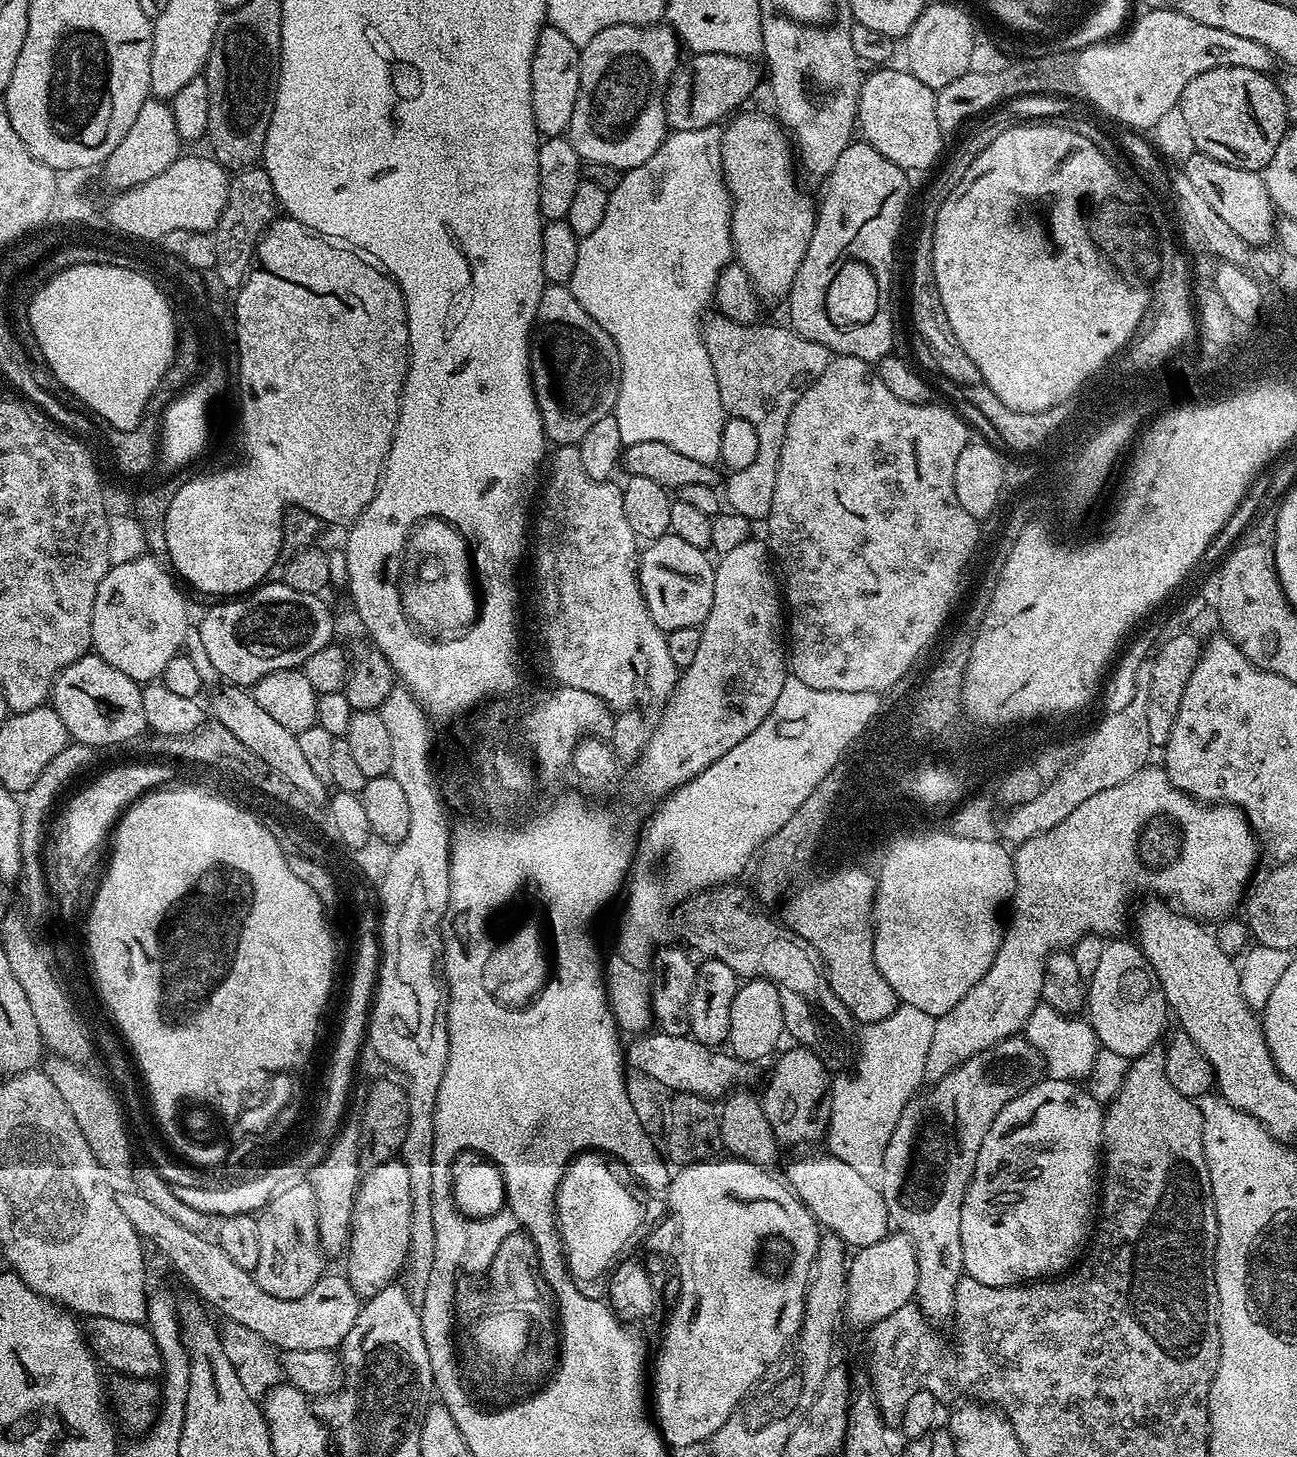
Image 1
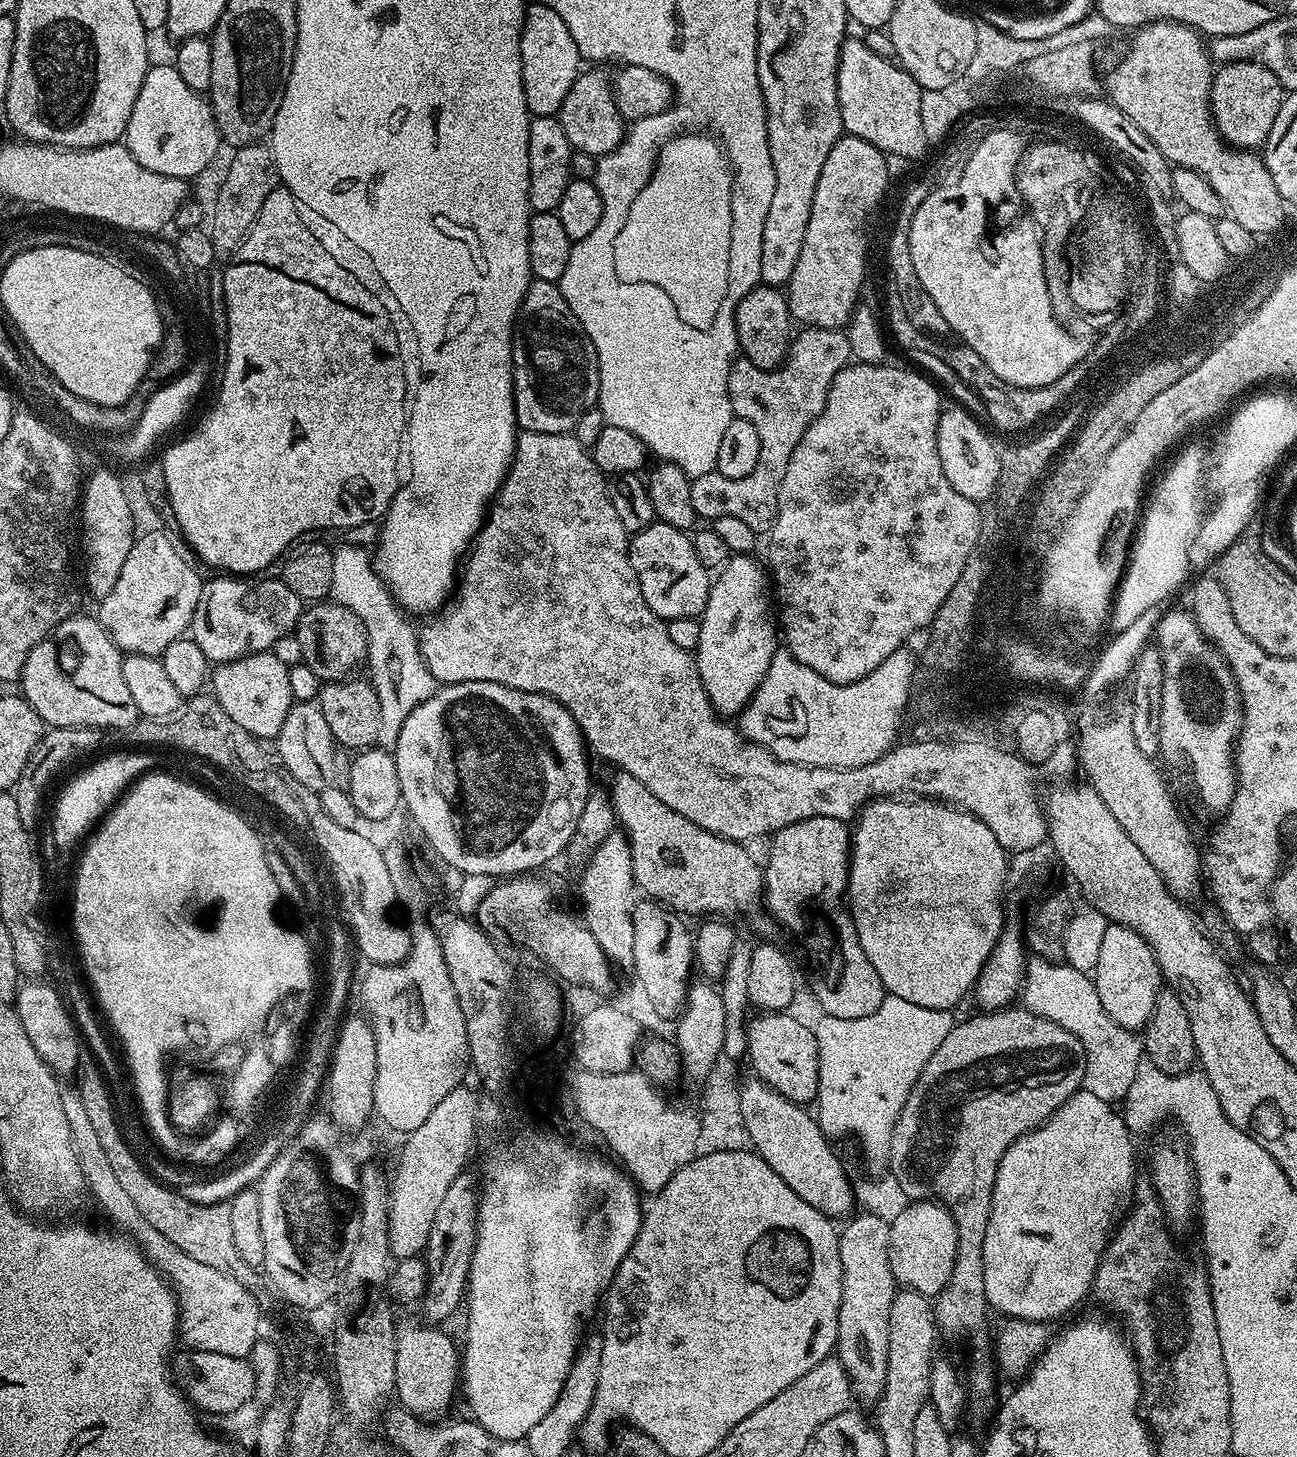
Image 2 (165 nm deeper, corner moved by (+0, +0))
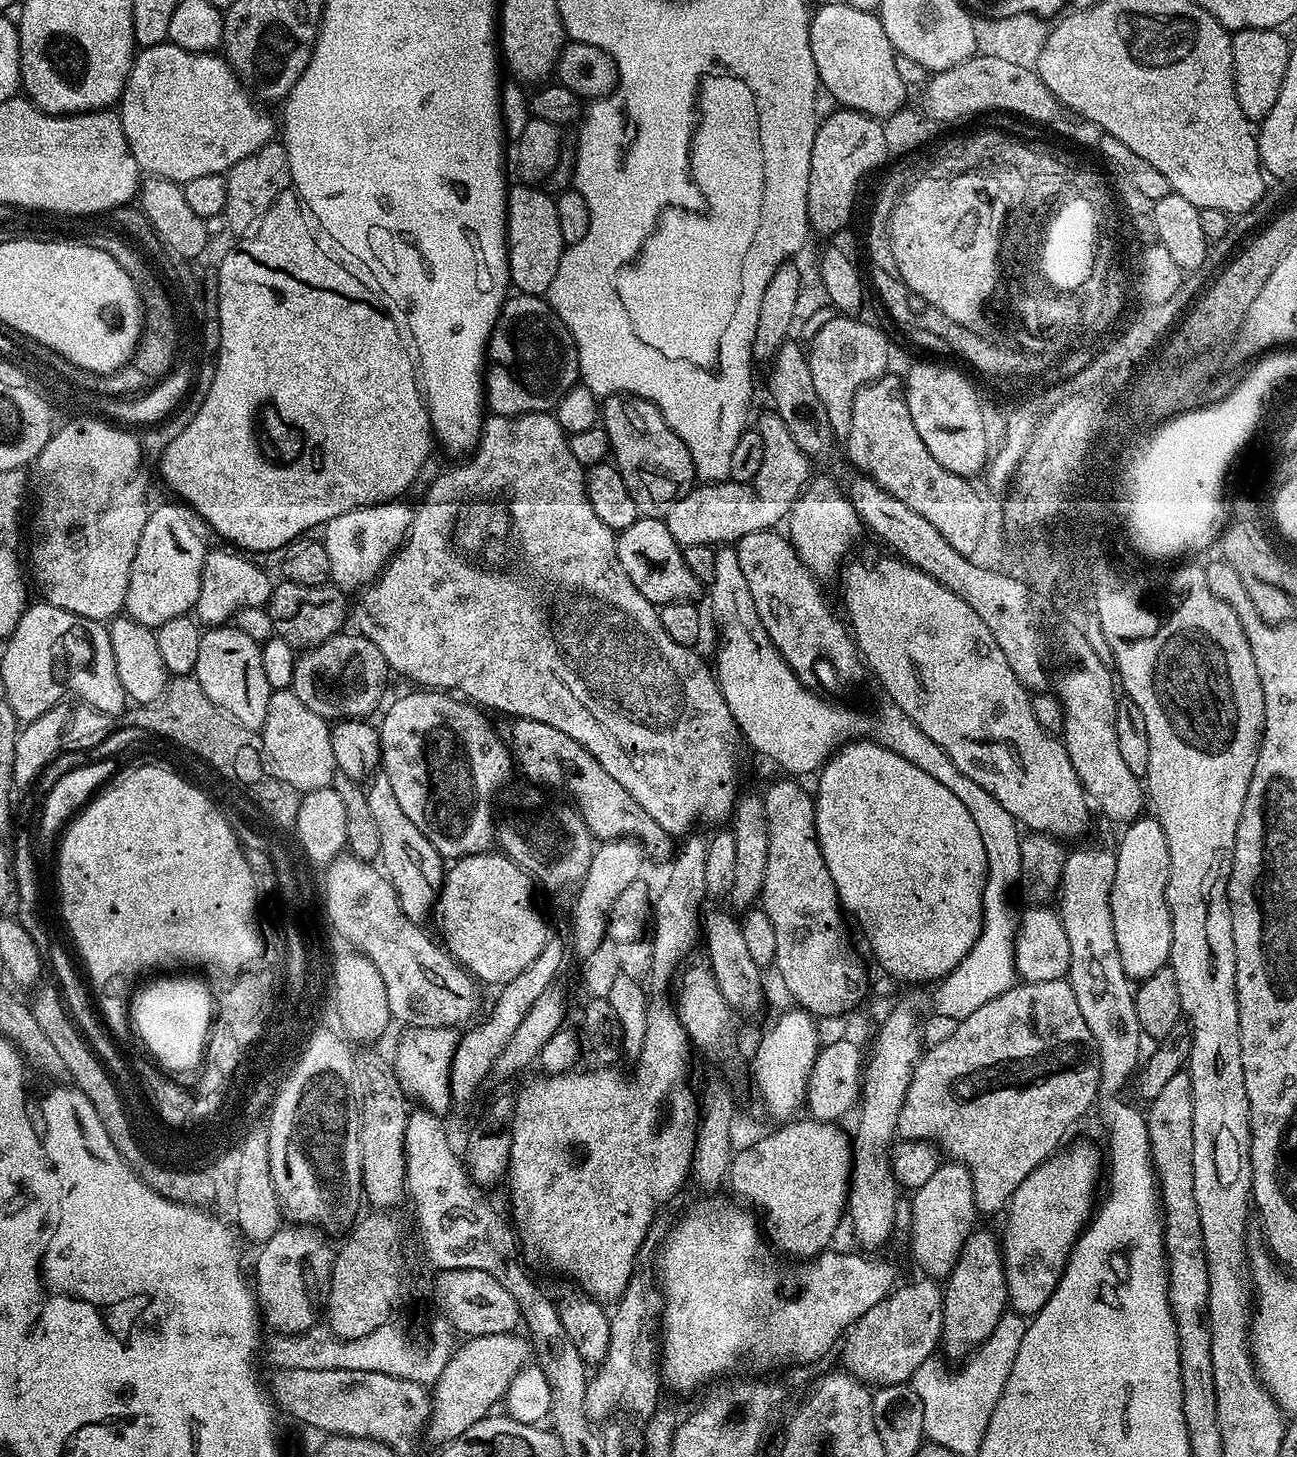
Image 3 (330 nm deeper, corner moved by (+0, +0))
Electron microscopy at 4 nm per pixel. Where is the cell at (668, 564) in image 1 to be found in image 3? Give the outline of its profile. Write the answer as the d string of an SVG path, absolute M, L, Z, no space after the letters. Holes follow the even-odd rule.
M654 516L638 518L616 537L618 562L622 562L622 570L626 570L626 578L634 582L651 604L663 606L679 600L695 601L696 595L702 591L702 585L694 574L690 574L690 566L686 566L684 548L670 534L663 519Z

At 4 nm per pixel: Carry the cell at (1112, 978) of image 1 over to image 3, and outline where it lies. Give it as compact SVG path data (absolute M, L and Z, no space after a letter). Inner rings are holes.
M1144 814L1131 821L1128 828L1120 836L1120 845L1115 845L1116 869L1114 870L1114 882L1112 883L1112 893L1110 894L1110 910L1112 911L1112 925L1114 926L1114 942L1118 948L1118 958L1122 962L1122 970L1128 975L1128 979L1133 982L1141 982L1148 976L1154 974L1160 968L1168 964L1168 955L1172 945L1172 919L1168 913L1168 871L1170 870L1170 850L1166 842L1166 834L1162 834L1162 826L1151 815Z

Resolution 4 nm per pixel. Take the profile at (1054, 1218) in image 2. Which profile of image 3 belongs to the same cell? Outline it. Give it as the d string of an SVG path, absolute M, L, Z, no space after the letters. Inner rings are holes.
M1080 1144L1077 1148L1065 1147L1063 1150L1057 1151L1055 1154L1043 1160L1039 1166L1032 1171L1031 1174L1022 1182L1022 1186L1018 1186L1018 1190L1012 1195L1008 1201L1006 1209L1006 1217L1008 1216L1008 1226L1005 1228L1002 1236L1002 1251L1004 1253L1004 1277L1006 1278L1006 1286L1008 1287L1008 1302L1011 1311L1020 1313L1025 1318L1031 1318L1042 1310L1042 1306L1046 1306L1046 1302L1050 1298L1050 1294L1054 1294L1056 1283L1060 1280L1060 1276L1064 1273L1064 1267L1068 1265L1068 1256L1072 1253L1072 1248L1076 1245L1076 1239L1080 1233L1088 1227L1088 1221L1094 1212L1094 1205L1098 1200L1098 1192L1096 1196L1096 1183L1102 1180L1102 1152L1095 1148L1092 1144Z

